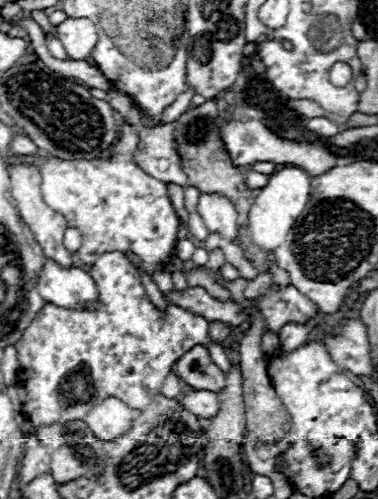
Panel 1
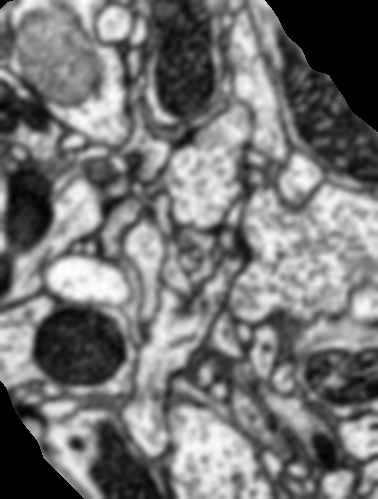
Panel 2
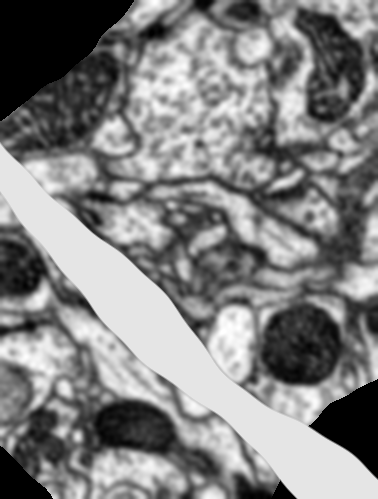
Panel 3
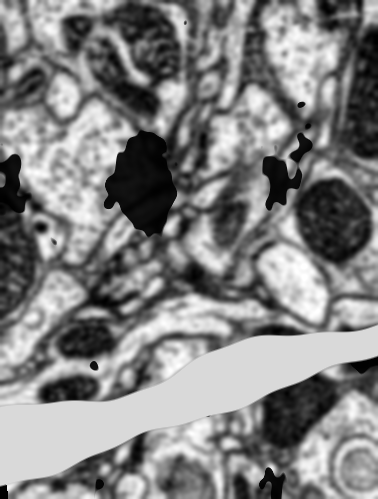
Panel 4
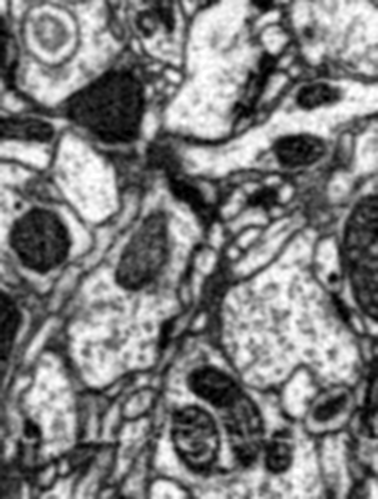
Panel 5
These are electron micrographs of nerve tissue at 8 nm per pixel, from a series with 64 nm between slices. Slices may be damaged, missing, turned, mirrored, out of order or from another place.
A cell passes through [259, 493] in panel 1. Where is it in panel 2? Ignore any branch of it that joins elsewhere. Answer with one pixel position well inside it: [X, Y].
[301, 471]

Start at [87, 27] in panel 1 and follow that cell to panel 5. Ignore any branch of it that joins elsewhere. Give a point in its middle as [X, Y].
[276, 39]

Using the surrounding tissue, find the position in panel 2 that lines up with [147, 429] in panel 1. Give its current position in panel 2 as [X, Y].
[345, 348]

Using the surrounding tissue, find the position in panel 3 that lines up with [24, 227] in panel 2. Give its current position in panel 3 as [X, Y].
[155, 429]

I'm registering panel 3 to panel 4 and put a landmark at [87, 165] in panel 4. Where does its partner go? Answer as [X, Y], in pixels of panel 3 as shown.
[197, 114]

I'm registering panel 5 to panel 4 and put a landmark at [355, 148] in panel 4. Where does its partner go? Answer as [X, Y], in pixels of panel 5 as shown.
[9, 304]

